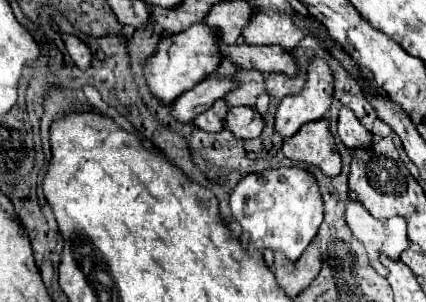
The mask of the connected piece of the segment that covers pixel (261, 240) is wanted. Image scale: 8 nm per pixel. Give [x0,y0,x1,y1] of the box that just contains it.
[230,167,324,261]

